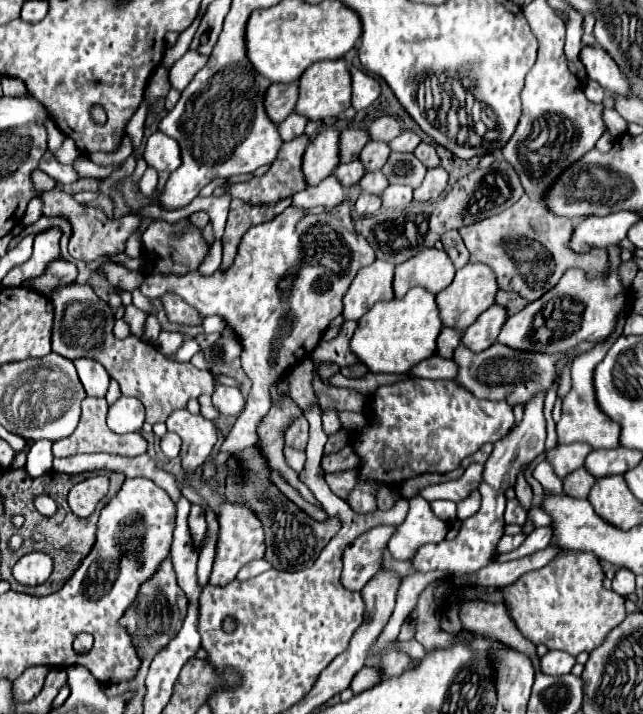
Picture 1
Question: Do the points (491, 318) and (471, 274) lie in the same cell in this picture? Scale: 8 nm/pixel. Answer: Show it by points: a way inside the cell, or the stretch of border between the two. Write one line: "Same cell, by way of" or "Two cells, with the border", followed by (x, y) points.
Two cells, with the border (463, 332), (486, 309), (495, 304)

